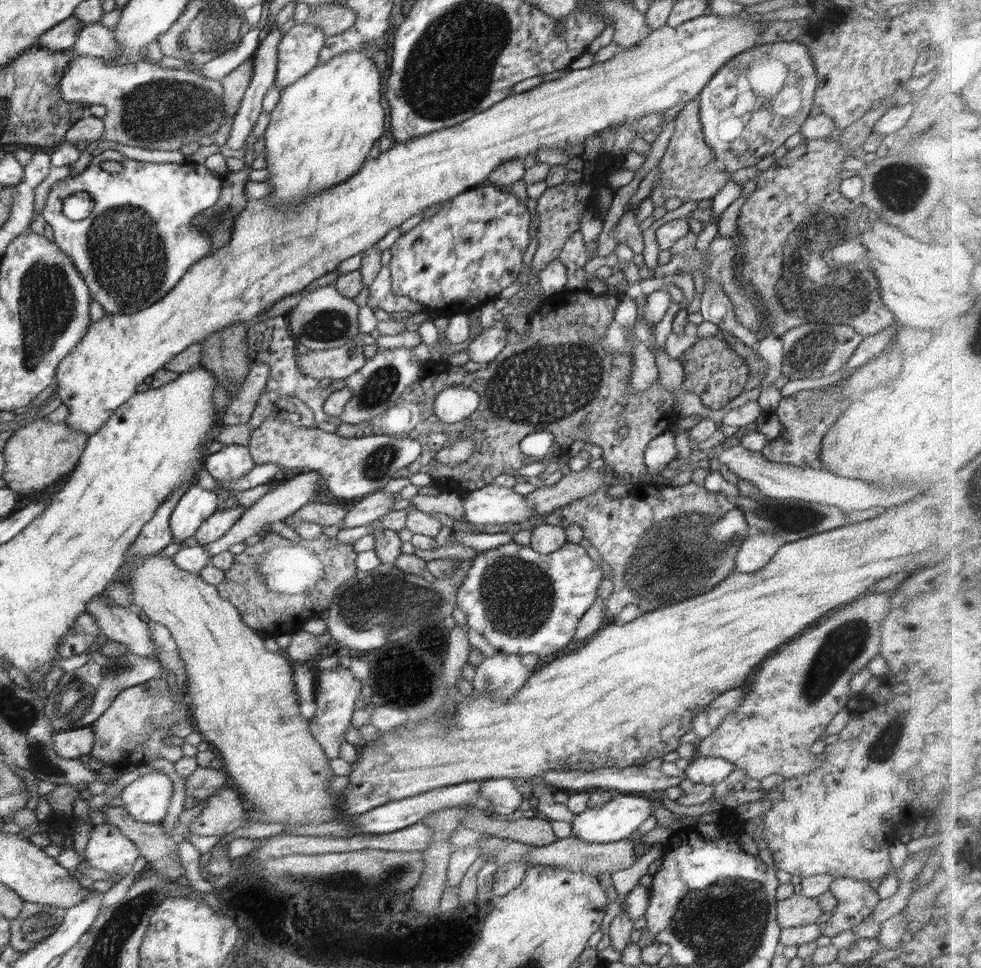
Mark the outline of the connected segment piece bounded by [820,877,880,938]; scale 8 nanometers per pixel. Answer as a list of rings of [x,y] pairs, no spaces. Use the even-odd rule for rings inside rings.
[[[834,877],[829,891],[837,898],[830,920],[822,926],[822,935],[838,936],[866,920],[880,902],[878,893],[869,882],[853,878]]]

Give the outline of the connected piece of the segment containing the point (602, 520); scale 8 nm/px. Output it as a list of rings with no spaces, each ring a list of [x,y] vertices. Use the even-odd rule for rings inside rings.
[[[693,482],[685,484],[685,486],[664,486],[657,484],[641,484],[639,487],[635,488],[632,492],[624,494],[624,498],[612,498],[607,494],[606,489],[600,490],[592,495],[586,495],[582,499],[570,502],[570,504],[554,510],[545,514],[544,522],[552,526],[559,526],[565,529],[568,526],[577,524],[581,526],[584,533],[584,538],[590,540],[591,545],[597,548],[602,559],[606,561],[608,566],[612,567],[613,571],[613,593],[608,597],[608,603],[605,606],[605,614],[609,620],[613,620],[619,612],[622,612],[624,606],[628,604],[634,604],[640,608],[641,612],[650,612],[651,610],[656,610],[657,608],[662,608],[663,606],[668,606],[669,604],[676,604],[677,602],[682,602],[683,600],[688,600],[693,596],[698,596],[698,594],[704,594],[709,590],[712,590],[719,582],[726,579],[732,572],[735,571],[735,558],[737,550],[740,550],[741,542],[744,542],[745,538],[748,538],[752,529],[745,520],[742,511],[732,502],[728,501],[728,498],[723,493],[709,492],[700,486],[700,484],[694,484]]]

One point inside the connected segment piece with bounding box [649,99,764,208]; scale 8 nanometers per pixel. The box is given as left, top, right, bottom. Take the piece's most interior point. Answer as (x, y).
(689, 169)

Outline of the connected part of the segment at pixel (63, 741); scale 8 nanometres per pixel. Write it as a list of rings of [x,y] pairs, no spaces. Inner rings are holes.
[[[91,727],[76,730],[58,729],[53,732],[52,738],[54,750],[58,756],[78,759],[83,754],[90,754],[95,734]]]

